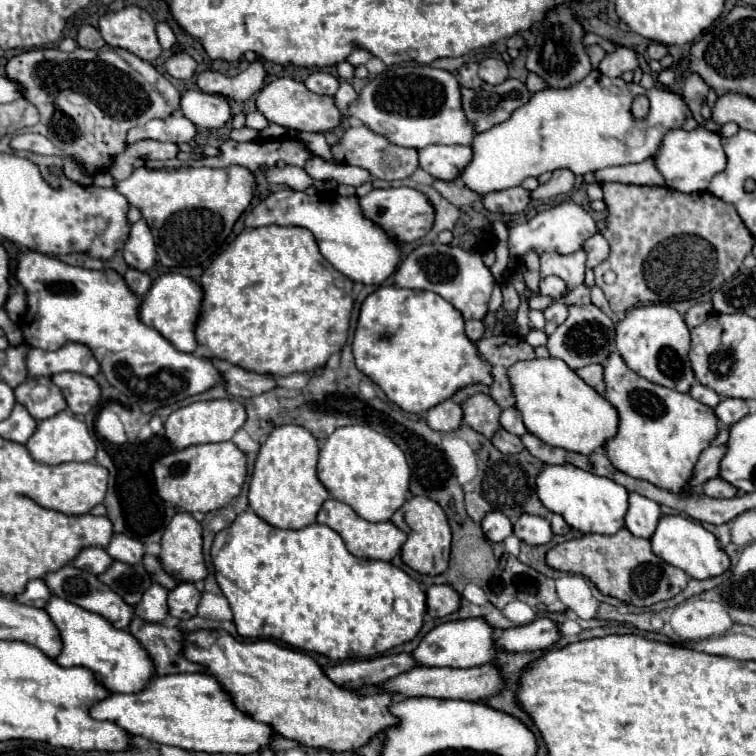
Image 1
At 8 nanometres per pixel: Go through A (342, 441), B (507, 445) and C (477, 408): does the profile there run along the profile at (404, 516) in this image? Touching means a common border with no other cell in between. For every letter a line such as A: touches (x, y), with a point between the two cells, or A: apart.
A: touches (399, 507)
B: apart
C: apart

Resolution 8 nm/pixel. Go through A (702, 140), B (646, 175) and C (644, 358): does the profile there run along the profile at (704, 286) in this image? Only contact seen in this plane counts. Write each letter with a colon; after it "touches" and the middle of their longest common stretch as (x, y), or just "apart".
A: touches (684, 192)
B: touches (633, 184)
C: touches (647, 303)

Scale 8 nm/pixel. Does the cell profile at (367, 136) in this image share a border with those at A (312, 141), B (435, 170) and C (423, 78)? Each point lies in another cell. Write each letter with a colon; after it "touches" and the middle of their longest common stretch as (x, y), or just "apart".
A: touches (333, 155)
B: touches (418, 158)
C: touches (386, 137)

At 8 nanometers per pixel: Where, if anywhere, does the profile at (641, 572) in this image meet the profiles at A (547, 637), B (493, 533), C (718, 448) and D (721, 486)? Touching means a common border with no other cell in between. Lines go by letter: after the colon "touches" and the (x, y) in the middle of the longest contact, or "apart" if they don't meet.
A: apart
B: apart
C: apart
D: apart

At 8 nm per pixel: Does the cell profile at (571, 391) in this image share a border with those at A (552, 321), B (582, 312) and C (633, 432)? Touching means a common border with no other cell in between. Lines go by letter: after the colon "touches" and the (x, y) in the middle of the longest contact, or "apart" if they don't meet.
A: apart
B: touches (558, 358)
C: touches (619, 419)

